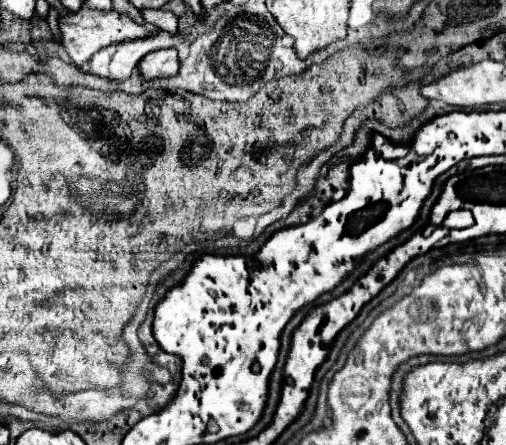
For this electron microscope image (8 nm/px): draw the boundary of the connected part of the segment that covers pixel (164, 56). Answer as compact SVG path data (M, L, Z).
M166 48L166 50L154 50L148 52L140 64L138 72L142 80L156 80L156 78L170 78L176 74L176 50Z

